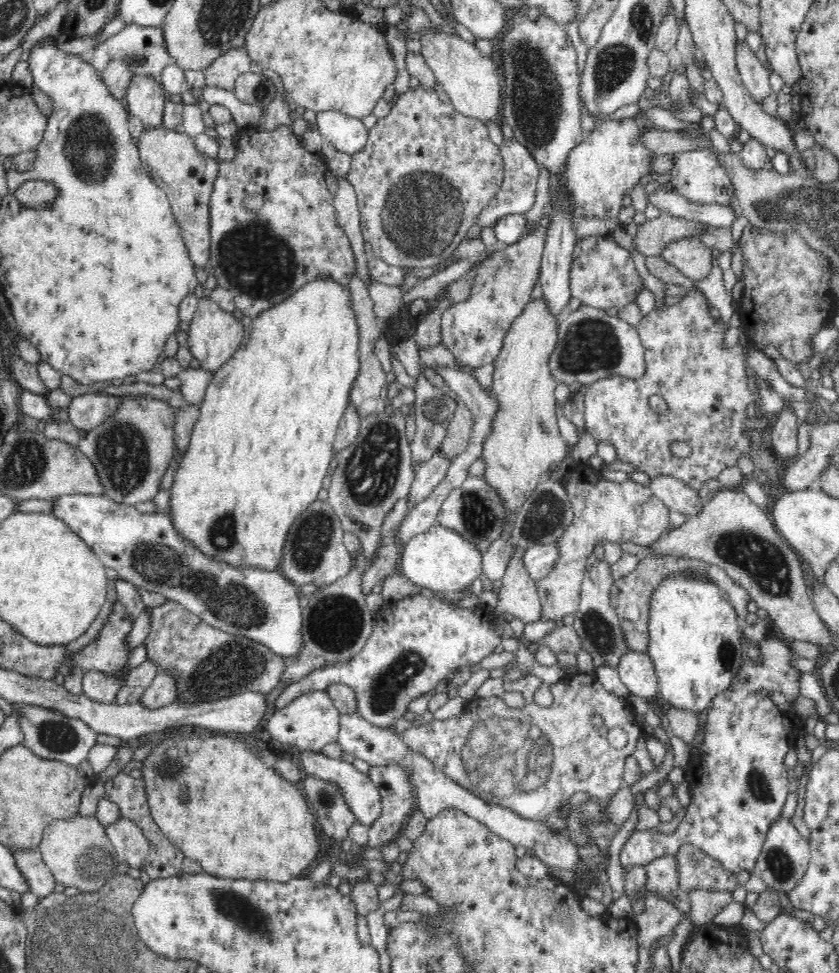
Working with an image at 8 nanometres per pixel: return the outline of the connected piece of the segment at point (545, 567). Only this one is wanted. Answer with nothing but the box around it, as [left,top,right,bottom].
[524,544,560,580]

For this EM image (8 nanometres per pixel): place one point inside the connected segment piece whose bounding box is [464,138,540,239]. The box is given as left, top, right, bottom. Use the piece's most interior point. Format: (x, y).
(517, 195)

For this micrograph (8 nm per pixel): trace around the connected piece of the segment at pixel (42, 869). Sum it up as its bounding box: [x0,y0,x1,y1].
[12,848,57,899]

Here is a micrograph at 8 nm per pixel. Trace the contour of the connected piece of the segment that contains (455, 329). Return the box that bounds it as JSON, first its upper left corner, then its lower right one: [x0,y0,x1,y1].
[441,214,548,368]

